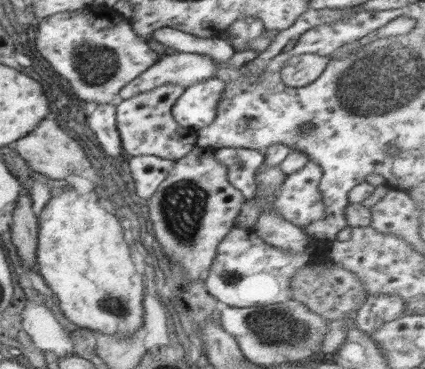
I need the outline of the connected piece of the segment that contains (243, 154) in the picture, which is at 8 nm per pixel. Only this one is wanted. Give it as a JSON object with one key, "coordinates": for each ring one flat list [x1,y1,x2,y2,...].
{"coordinates":[[228,147,215,149,214,157,226,165,228,181,242,192,246,201,256,196,256,171,264,163,264,152]]}

